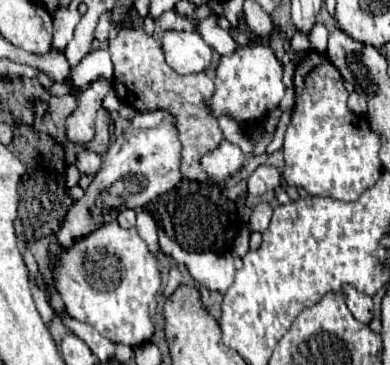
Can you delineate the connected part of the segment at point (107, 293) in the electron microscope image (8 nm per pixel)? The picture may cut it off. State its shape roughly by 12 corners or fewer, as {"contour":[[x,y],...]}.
{"contour":[[105,223],[53,265],[67,313],[113,343],[153,337],[161,271]]}

